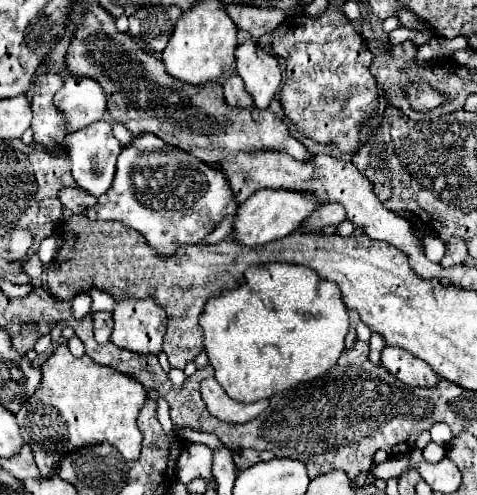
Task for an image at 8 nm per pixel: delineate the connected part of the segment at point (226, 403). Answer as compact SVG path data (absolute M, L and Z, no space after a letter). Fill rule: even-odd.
M207 378L201 382L201 398L215 418L231 424L245 424L269 406L269 400L259 400L253 404L235 402L225 394L225 390L217 384L215 378Z

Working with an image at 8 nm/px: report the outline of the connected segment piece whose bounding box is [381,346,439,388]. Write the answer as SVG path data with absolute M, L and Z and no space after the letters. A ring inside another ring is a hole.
M385 346L381 358L383 358L383 366L407 386L429 388L429 386L435 386L439 382L439 376L431 370L429 364L411 356L403 348Z

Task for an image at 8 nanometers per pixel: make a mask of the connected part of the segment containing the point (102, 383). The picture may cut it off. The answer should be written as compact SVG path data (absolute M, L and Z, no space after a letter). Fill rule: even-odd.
M67 344L57 346L49 360L41 366L43 386L35 392L29 404L15 414L21 426L21 434L35 452L35 462L43 478L55 476L55 462L67 450L109 442L127 460L137 460L141 452L143 436L137 426L137 416L147 400L147 390L139 380L127 376L115 368L99 366L89 356L75 358ZM45 450L45 452L41 452Z

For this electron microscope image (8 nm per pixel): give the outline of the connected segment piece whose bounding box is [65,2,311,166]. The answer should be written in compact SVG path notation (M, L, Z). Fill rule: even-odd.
M89 2L89 12L83 16L83 24L75 32L65 60L71 74L89 76L103 86L107 110L115 122L121 122L135 136L155 134L167 144L191 152L205 164L217 166L227 154L263 148L287 152L297 156L295 160L311 158L305 146L291 136L281 118L271 110L231 108L223 100L221 84L209 82L201 88L169 76L159 56L141 50L129 34L121 34L115 28L115 18L97 2Z

